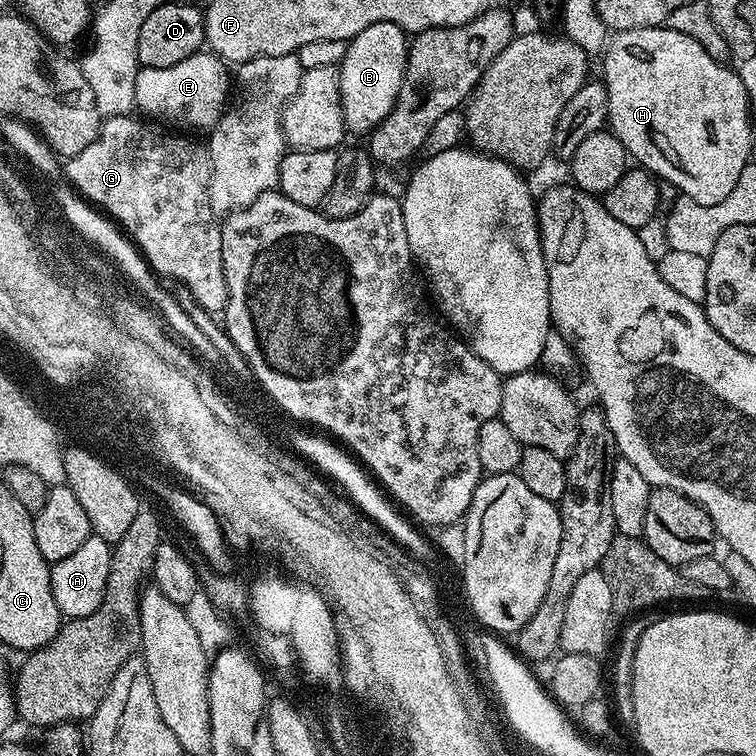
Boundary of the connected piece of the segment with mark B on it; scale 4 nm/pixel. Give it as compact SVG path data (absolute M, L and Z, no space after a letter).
M374 22L374 26L366 26L362 34L348 41L348 49L338 65L338 73L341 112L344 115L345 129L349 133L371 133L390 114L398 98L399 87L402 86L404 71L407 68L409 43L409 37L394 22Z

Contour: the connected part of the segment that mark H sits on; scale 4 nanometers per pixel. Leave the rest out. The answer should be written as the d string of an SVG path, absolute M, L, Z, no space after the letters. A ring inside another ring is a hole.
M661 26L658 28L635 28L625 32L615 33L611 37L610 43L603 49L602 58L604 58L604 77L602 83L608 92L608 118L607 127L615 136L620 139L622 146L628 152L629 157L639 167L645 168L653 176L659 178L665 185L673 184L679 195L694 198L702 206L714 206L718 202L729 199L736 187L739 189L740 175L744 172L744 167L748 164L748 159L752 156L752 116L753 113L748 107L748 95L746 86L738 78L738 74L721 61L710 58L694 38L686 38L686 34L678 34L678 30Z

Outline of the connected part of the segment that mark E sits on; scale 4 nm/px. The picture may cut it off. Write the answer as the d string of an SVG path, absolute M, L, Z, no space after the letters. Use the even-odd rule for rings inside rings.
M208 50L195 52L190 58L182 58L182 62L177 62L174 66L141 68L134 84L136 108L145 117L163 122L173 129L207 133L215 128L229 103L230 72L228 76L228 71L230 71L229 65L219 56L213 56Z

